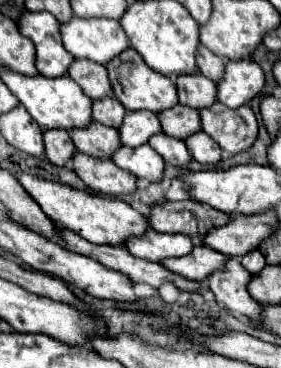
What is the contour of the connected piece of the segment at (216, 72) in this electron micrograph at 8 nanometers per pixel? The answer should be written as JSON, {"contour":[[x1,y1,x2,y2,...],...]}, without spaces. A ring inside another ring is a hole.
{"contour":[[199,46,199,72,201,72,203,76,207,76,207,78,211,78,213,82,217,82,217,80,221,80,221,76,223,76,223,66,225,66,223,58,213,56,207,48]]}

